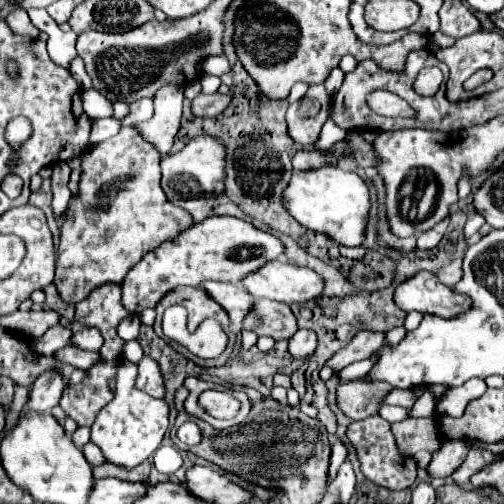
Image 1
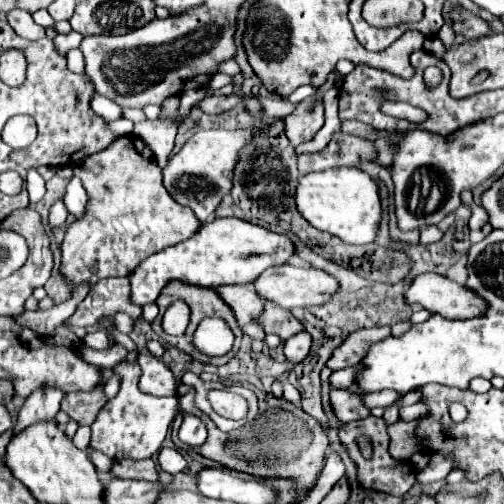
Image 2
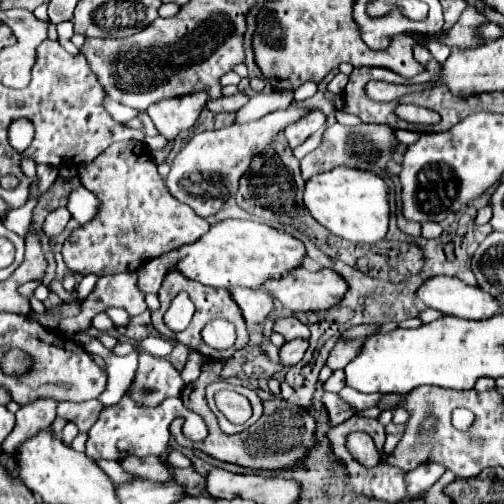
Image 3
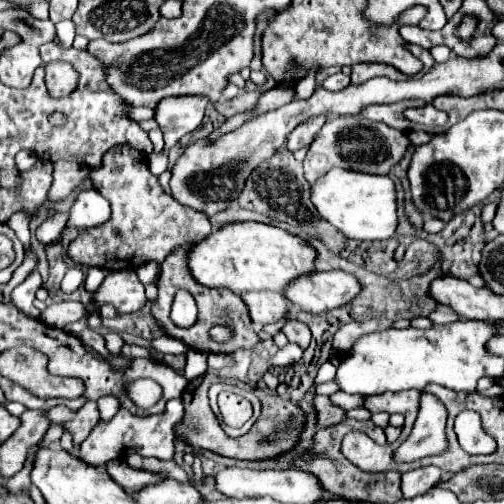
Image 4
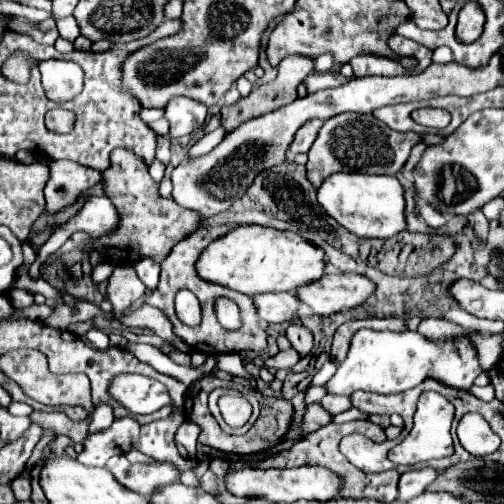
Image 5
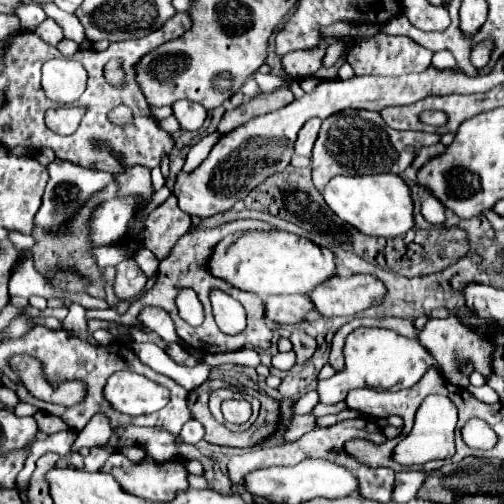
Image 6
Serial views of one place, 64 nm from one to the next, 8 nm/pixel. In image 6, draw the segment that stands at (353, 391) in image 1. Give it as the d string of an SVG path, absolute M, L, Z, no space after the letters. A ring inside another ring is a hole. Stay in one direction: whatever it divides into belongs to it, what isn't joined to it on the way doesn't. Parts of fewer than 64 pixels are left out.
M312 412L296 416L296 418L292 420L292 426L286 430L286 440L288 440L288 442L294 442L294 440L298 440L302 434L314 430L314 428L316 428L316 420L318 420L318 418L316 418Z

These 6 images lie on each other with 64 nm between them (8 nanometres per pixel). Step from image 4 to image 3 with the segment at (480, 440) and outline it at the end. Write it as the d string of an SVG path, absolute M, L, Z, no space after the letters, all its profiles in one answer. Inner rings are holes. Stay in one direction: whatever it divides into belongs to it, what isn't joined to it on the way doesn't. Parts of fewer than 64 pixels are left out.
M456 408L452 412L452 424L462 432L468 432L474 420L474 414L470 410L464 410L464 408Z

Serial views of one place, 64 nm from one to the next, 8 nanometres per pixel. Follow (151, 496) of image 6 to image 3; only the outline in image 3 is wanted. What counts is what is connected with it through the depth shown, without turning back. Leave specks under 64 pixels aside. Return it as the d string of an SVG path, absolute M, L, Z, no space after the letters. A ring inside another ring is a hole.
M98 460L98 466L108 474L108 478L114 482L114 484L120 484L120 482L126 482L126 480L134 480L134 476L126 474L120 466L120 462L112 462L112 460Z

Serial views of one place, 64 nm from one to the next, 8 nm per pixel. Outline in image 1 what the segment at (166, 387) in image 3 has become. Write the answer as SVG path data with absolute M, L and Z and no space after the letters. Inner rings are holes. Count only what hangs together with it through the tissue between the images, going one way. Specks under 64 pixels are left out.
M144 356L137 365L136 388L140 388L142 392L146 392L154 398L162 398L164 396L164 384L162 384L162 374L160 374L158 364L152 358Z

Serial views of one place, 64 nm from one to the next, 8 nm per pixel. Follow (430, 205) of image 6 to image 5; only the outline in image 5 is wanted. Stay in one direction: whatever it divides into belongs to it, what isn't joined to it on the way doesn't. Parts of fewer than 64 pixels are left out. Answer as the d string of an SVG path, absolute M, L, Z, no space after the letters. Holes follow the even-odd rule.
M422 208L422 218L424 218L424 222L426 222L430 228L434 228L434 230L446 224L446 218L444 218L440 212L436 212L434 208Z

